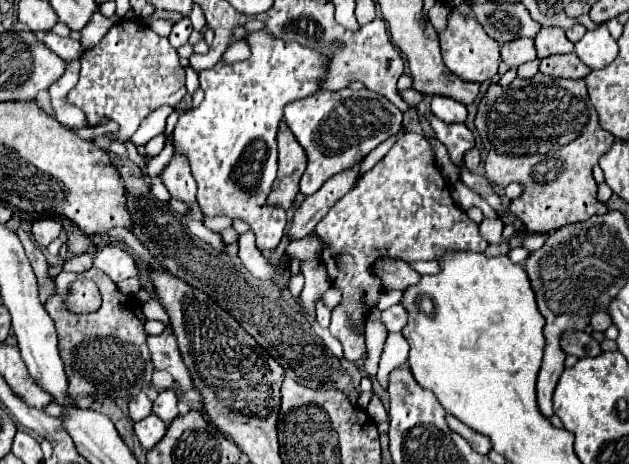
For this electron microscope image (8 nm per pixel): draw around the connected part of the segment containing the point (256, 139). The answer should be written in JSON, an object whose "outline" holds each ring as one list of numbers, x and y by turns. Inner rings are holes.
{"outline":[[261,30,249,34,247,40,251,46,251,56,247,60,235,62,235,64,217,62,217,66,199,72,199,82,201,82,201,90,205,92,205,98,195,110,187,112,177,120,173,130,173,144,175,144,175,150,183,154,191,164,191,172,199,186,197,202,203,214,245,220,247,224,251,224,251,230,257,236,257,248,273,250,283,238,285,224,287,224,283,210,273,210,267,206,267,196,273,188,275,174,277,174,275,134,277,134,279,122,283,120,283,108,289,102,311,96,319,90,329,54,323,50,311,50,311,48,299,46,297,42,275,40]]}

